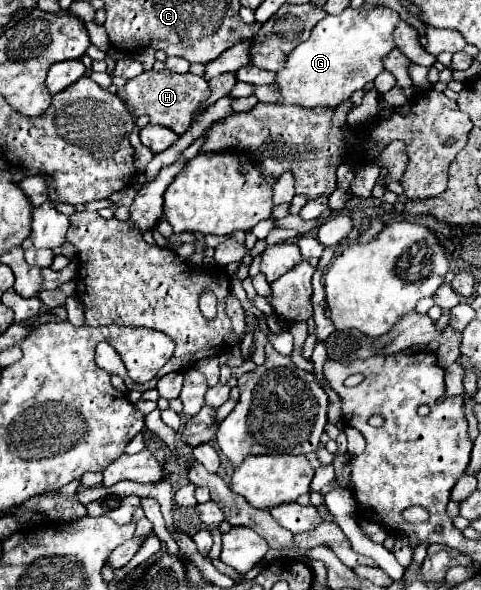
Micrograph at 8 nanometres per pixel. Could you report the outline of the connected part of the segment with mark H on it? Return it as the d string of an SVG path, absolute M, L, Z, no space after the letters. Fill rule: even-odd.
M168 69L162 71L148 71L128 81L126 87L118 89L118 95L122 101L126 101L132 107L132 115L150 115L150 123L162 125L172 129L176 135L182 135L188 131L192 117L200 109L200 105L208 99L210 87L204 77L192 75L192 73L172 73Z

